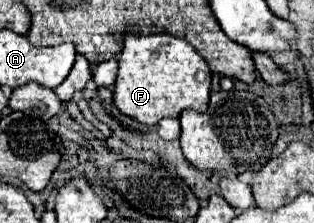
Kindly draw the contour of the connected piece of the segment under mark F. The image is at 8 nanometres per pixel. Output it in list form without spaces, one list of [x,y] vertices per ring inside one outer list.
[[[169,33],[127,35],[119,55],[113,101],[121,113],[153,127],[163,117],[179,117],[183,109],[203,113],[209,103],[211,73],[195,47]]]

